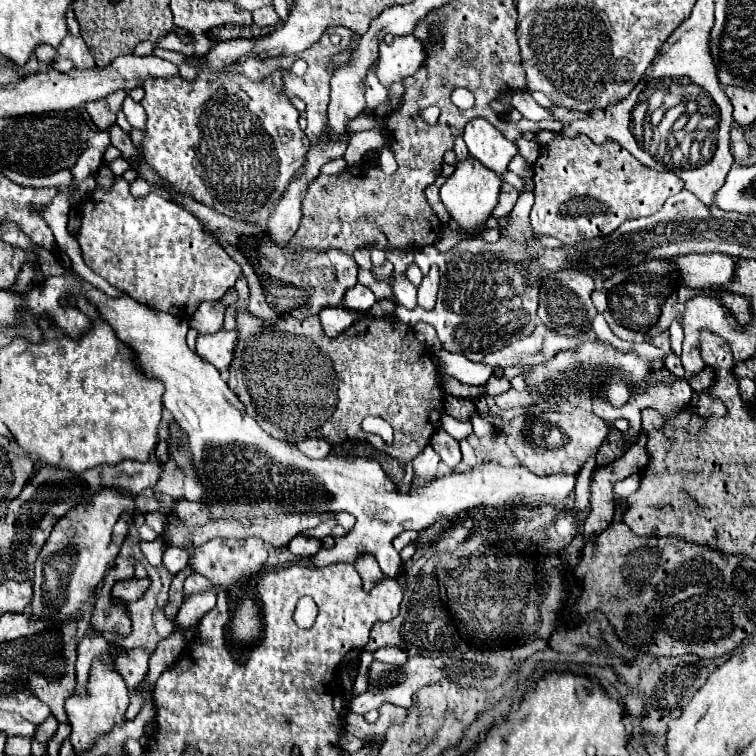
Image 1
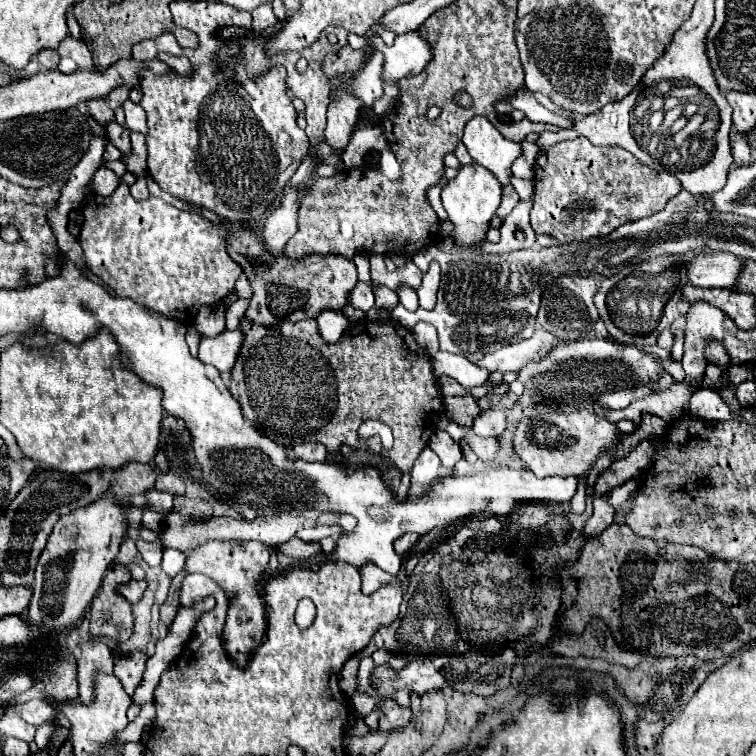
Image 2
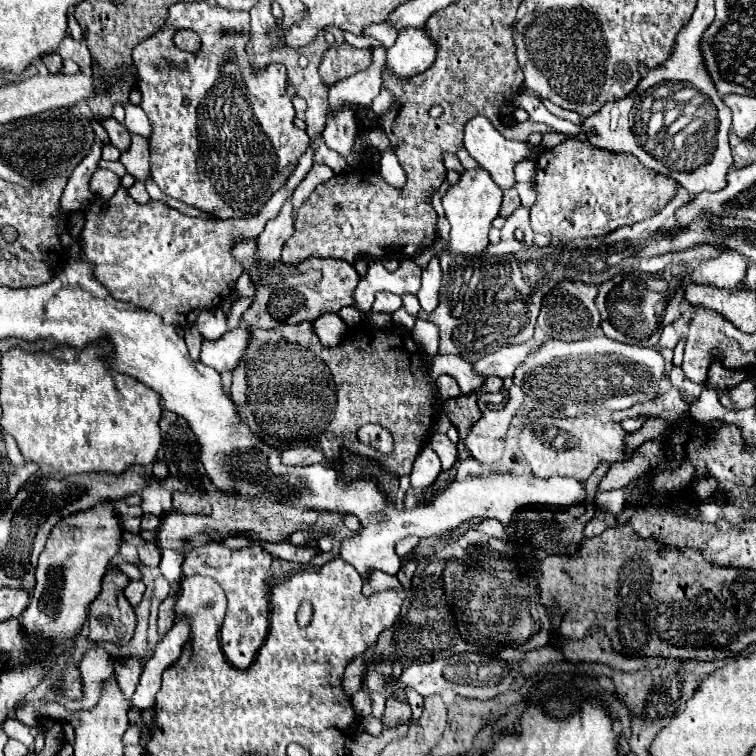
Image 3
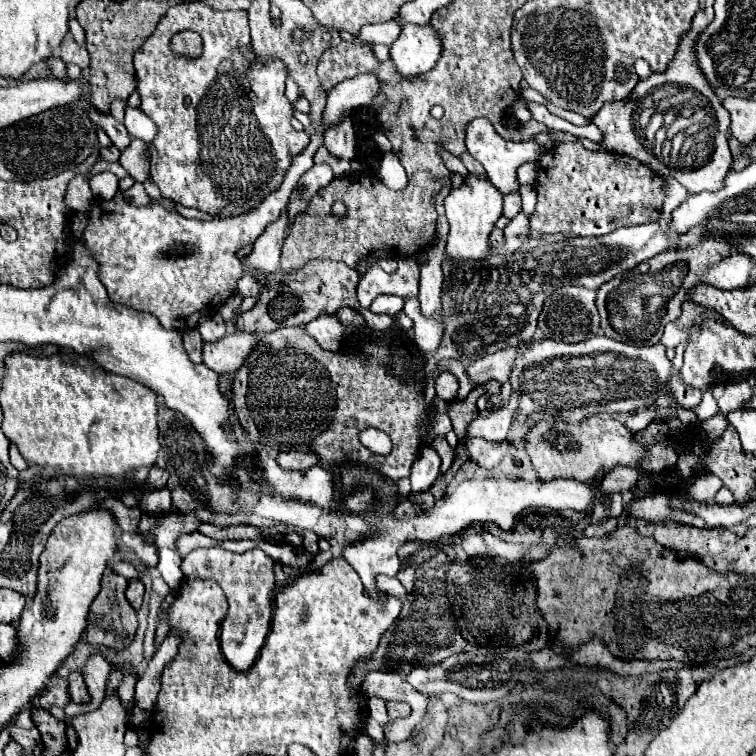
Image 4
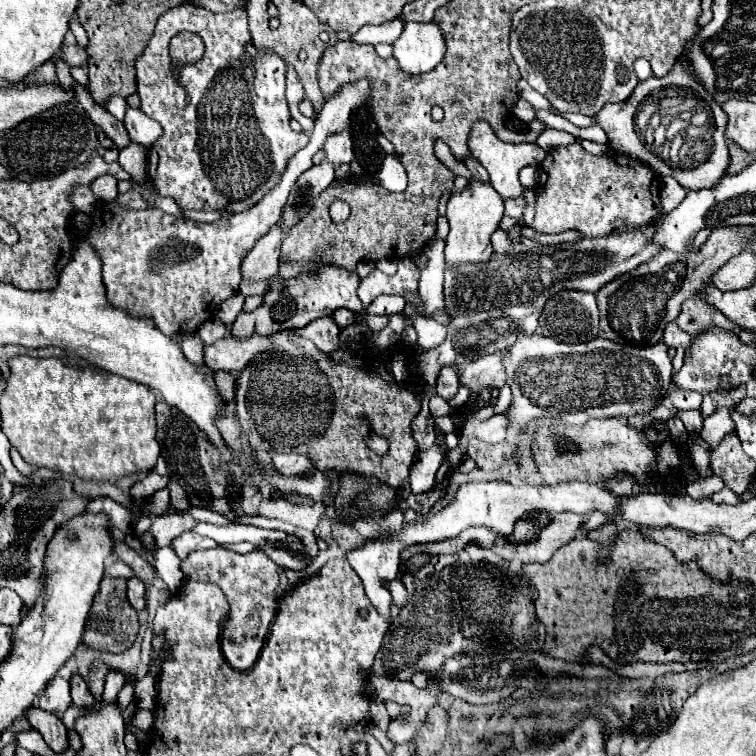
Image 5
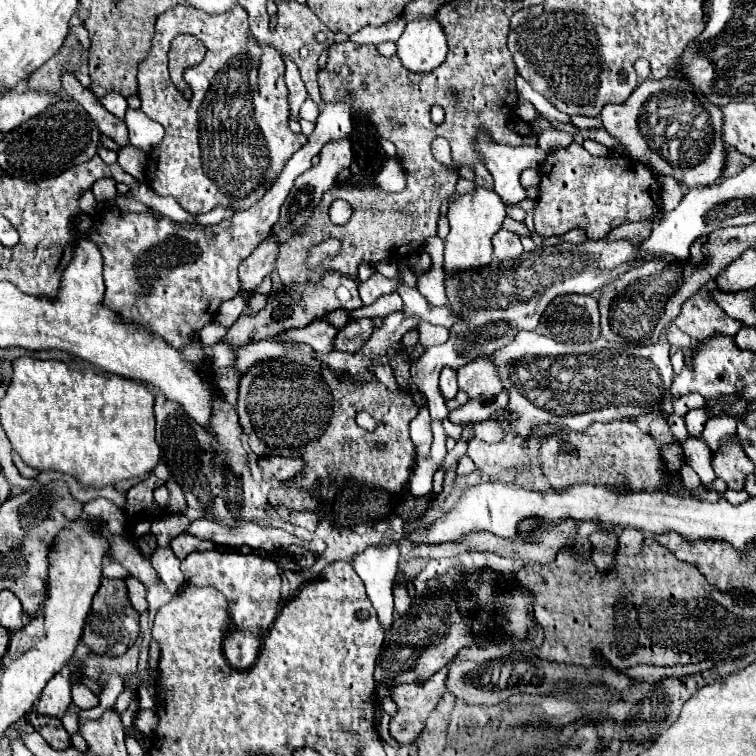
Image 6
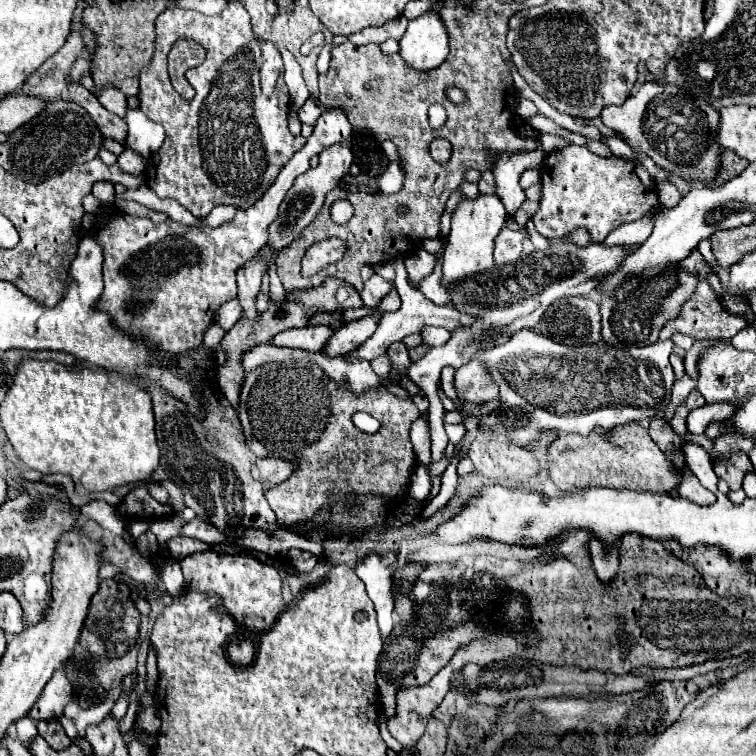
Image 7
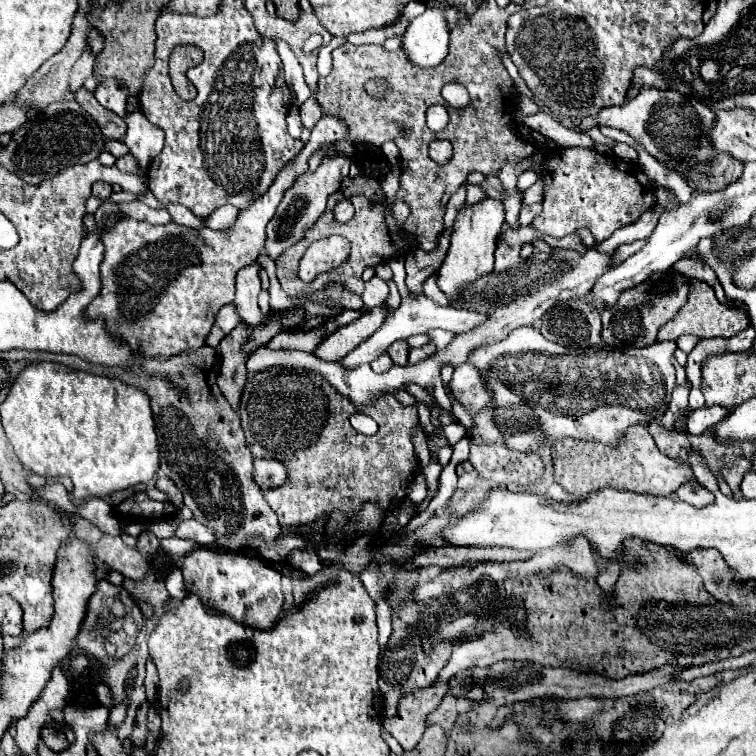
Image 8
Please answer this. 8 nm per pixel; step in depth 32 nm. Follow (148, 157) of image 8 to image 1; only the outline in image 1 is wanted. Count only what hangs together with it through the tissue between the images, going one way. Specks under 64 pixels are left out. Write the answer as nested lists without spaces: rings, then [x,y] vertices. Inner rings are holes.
[[[126,96],[124,104],[122,104],[122,112],[126,114],[126,118],[132,124],[132,128],[144,130],[144,126],[146,126],[146,112],[144,112],[142,104],[138,104],[130,96]]]

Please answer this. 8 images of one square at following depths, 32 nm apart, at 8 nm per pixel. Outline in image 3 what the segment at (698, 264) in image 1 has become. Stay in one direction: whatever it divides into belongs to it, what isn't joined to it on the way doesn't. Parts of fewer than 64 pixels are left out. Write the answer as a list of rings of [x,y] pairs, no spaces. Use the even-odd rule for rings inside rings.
[[[720,252],[718,258],[704,260],[694,272],[692,282],[714,288],[738,288],[748,270],[748,260],[736,252]]]

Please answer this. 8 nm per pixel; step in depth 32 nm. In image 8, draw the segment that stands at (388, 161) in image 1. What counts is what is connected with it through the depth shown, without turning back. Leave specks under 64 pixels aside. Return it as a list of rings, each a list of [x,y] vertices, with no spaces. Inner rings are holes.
[[[392,168],[382,180],[380,180],[380,186],[382,186],[382,192],[386,198],[394,198],[396,192],[400,190],[400,168]]]

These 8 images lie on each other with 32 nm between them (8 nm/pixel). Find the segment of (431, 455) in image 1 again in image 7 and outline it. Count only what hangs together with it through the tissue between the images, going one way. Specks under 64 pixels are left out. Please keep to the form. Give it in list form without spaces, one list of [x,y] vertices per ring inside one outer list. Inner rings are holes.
[[[550,244],[548,250],[544,250],[538,256],[538,250],[532,254],[524,254],[516,264],[506,264],[500,270],[492,268],[484,276],[476,276],[476,280],[464,280],[464,284],[456,284],[456,288],[450,288],[450,304],[460,310],[468,312],[472,316],[480,316],[472,328],[456,328],[452,332],[452,338],[438,348],[430,348],[424,358],[414,362],[408,368],[408,378],[414,380],[422,388],[422,392],[430,400],[430,424],[432,424],[432,460],[428,464],[417,462],[415,471],[410,477],[408,494],[422,502],[428,498],[432,482],[430,482],[430,464],[444,458],[444,448],[448,444],[448,436],[444,432],[444,406],[438,396],[438,380],[440,370],[444,366],[460,368],[466,362],[470,362],[476,352],[484,348],[494,348],[496,344],[508,342],[508,338],[520,330],[520,328],[534,328],[546,308],[562,298],[562,296],[588,296],[592,290],[596,290],[596,284],[600,284],[600,276],[610,276],[624,264],[628,258],[628,252],[624,246],[604,246],[604,244],[588,244],[588,246],[576,246],[576,244]]]

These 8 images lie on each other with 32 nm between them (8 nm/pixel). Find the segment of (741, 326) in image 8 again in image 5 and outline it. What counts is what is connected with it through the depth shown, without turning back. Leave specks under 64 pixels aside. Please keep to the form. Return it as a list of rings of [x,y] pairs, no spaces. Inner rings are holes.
[[[692,296],[692,298],[688,298],[688,300],[682,304],[682,312],[680,312],[676,324],[678,324],[684,332],[688,332],[690,336],[706,330],[710,324],[720,326],[720,328],[726,328],[726,330],[734,330],[734,328],[736,328],[736,324],[732,324],[730,320],[726,320],[720,310],[716,310],[716,308],[710,306],[710,304],[706,304],[706,302],[700,300],[698,296]]]

